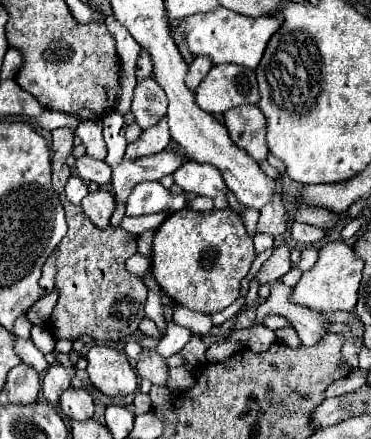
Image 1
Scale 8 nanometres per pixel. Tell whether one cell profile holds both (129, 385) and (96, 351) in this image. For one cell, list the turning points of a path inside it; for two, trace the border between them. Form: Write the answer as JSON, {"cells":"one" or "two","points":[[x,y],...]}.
{"cells":"one","points":[[121,377]]}

